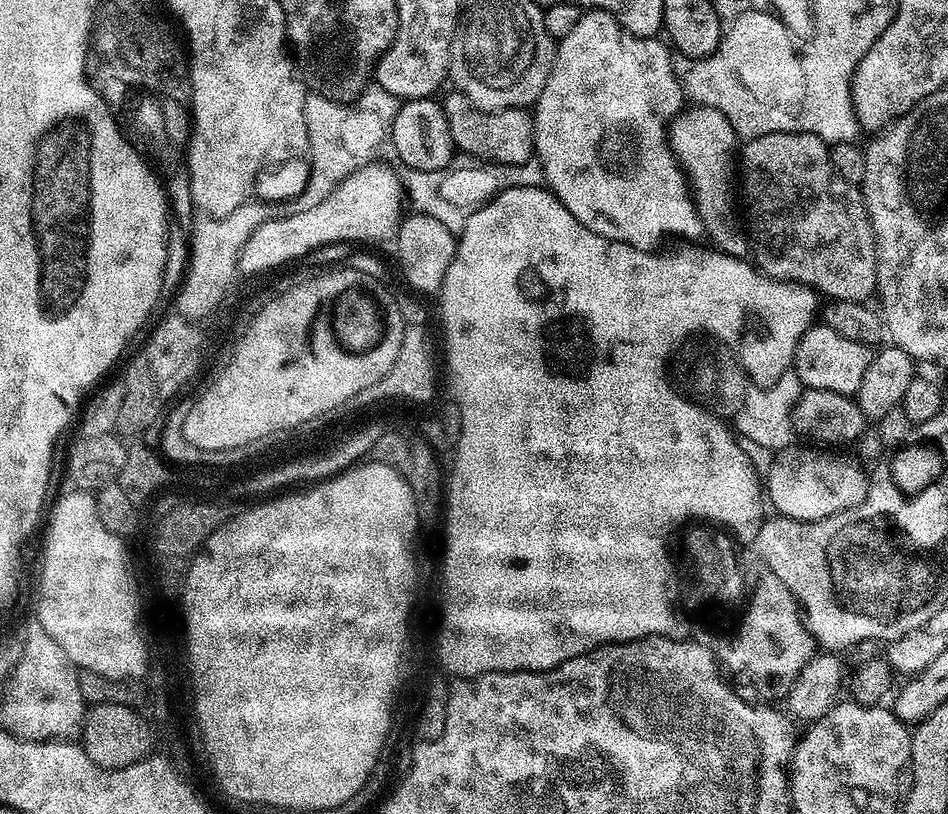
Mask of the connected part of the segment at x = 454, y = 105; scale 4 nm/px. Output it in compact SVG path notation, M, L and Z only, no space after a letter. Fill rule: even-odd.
M449 91L450 94L442 100L442 107L446 114L446 122L450 122L450 134L453 145L460 148L465 157L474 160L486 160L490 164L525 164L533 159L536 146L536 126L534 116L528 108L507 108L501 112L483 112L476 108L468 99L458 91Z

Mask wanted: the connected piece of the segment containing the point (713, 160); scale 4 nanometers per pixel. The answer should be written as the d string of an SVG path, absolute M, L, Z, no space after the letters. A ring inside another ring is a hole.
M692 106L682 115L678 116L670 126L670 143L672 153L676 155L677 161L688 177L690 191L696 201L696 209L700 220L704 224L704 231L707 239L712 239L717 249L726 256L744 258L749 255L750 245L748 237L736 225L736 212L732 209L732 188L734 192L734 157L738 152L738 137L726 118L713 108L703 106Z

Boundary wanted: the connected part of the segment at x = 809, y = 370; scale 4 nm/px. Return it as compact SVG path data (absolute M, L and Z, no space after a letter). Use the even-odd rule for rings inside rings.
M816 322L804 331L798 342L794 370L804 388L852 396L862 386L862 378L866 378L866 370L872 365L873 357L873 349L869 345L842 338L842 334L834 334L834 330L825 327L822 322Z

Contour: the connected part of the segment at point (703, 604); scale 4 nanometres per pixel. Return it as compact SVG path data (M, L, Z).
M689 514L679 520L666 537L666 559L670 563L670 607L678 618L678 630L669 634L671 640L692 640L706 646L719 658L722 650L741 638L740 620L750 606L748 598L754 582L748 578L748 564L742 556L749 545L732 528L715 516Z

